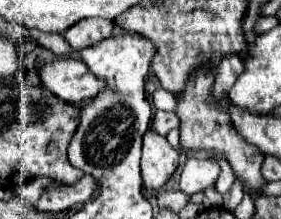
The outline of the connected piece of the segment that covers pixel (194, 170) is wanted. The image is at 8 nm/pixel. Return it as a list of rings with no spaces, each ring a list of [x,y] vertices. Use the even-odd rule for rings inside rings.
[[[187,159],[183,171],[181,171],[181,191],[187,195],[193,195],[197,191],[203,191],[207,187],[213,187],[219,177],[219,165],[213,161],[201,161],[201,159]]]

